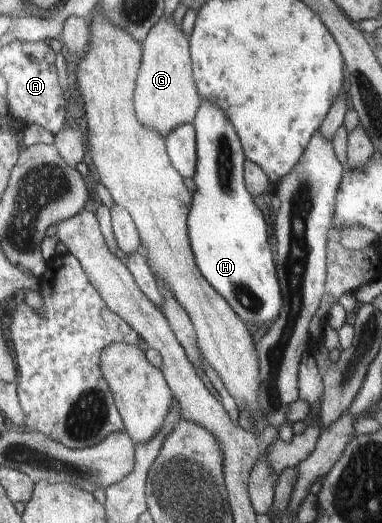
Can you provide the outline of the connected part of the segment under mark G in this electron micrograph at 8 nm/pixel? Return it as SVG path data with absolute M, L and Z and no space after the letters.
M164 16L148 34L142 45L143 64L135 91L135 108L140 122L157 130L165 138L179 126L193 124L202 106L194 80L191 44L179 24Z

